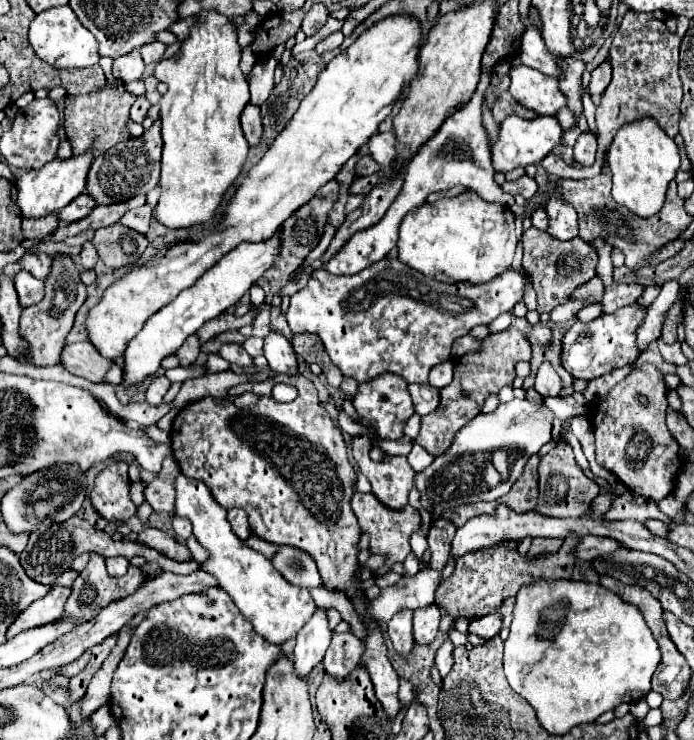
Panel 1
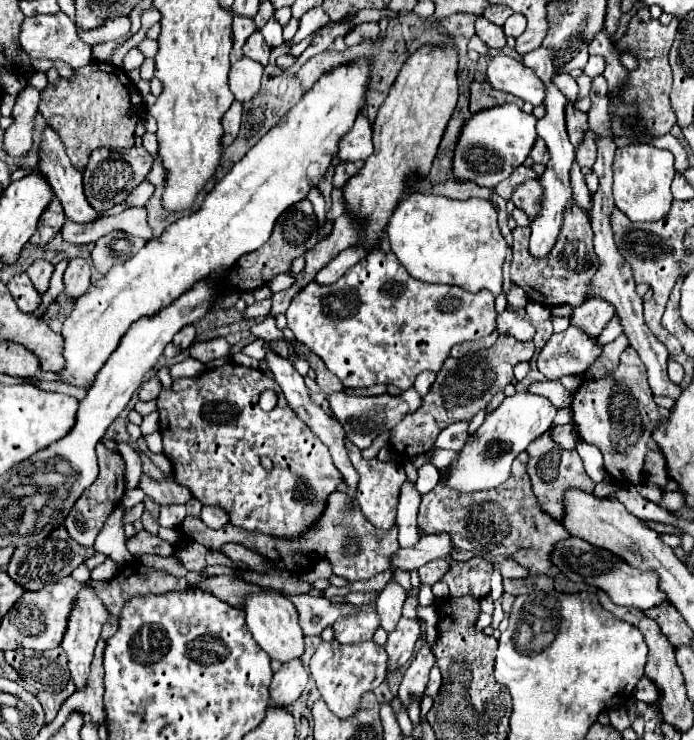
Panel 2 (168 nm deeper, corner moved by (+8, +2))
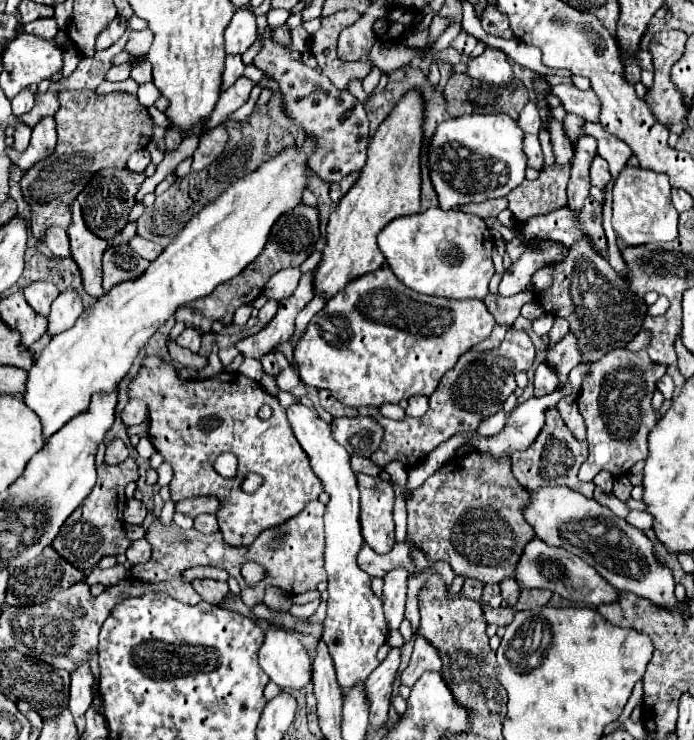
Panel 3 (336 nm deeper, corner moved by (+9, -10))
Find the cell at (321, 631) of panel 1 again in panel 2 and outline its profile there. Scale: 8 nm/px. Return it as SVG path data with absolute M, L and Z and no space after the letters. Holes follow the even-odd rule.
M294 658L290 662L284 662L282 668L274 674L270 684L270 698L278 706L292 706L294 700L302 694L306 688L310 674L302 664L302 658Z

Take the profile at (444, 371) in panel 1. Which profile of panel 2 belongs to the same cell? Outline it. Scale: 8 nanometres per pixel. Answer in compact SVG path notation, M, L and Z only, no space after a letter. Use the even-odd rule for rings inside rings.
M426 370L426 372L422 372L422 374L416 378L414 388L416 388L422 396L426 396L426 394L428 394L428 390L430 390L430 386L434 384L434 380L436 380L436 372Z

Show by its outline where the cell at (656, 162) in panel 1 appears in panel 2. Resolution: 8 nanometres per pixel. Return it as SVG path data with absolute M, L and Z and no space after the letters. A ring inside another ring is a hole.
M632 142L628 146L616 148L612 170L614 170L614 202L630 220L654 222L666 216L672 202L670 184L676 174L672 152L660 150L650 144Z

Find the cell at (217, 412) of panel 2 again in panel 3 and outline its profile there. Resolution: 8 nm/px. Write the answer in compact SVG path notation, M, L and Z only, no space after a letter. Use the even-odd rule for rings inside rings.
M147 356L139 374L129 382L127 394L143 400L149 408L149 440L173 468L173 480L169 482L171 500L179 502L205 494L219 496L223 504L217 520L225 542L233 546L251 544L259 532L273 528L273 524L283 524L323 492L321 482L309 468L309 458L305 458L293 436L285 408L251 378L239 372L221 372L207 380L183 380L171 360ZM265 404L273 410L269 420L257 416ZM221 452L233 452L239 458L239 470L233 480L219 476L213 468ZM249 472L263 478L253 494L241 490Z

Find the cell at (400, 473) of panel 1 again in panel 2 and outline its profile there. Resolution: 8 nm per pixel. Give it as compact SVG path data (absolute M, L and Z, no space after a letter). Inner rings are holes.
M346 438L346 450L348 450L348 458L350 458L352 466L360 474L360 482L358 482L358 490L356 490L356 502L360 506L360 510L364 512L364 516L374 526L378 526L378 528L390 528L396 522L396 508L398 508L400 488L406 482L404 466L400 462L394 462L394 460L388 460L388 462L382 462L378 458L364 460L360 456L360 450L348 438Z

